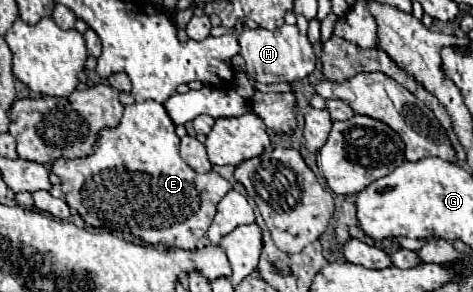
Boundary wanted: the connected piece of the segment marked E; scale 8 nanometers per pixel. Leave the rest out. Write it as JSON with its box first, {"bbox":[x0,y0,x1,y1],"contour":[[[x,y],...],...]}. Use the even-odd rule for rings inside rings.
{"bbox":[52,102,232,250],"contour":[[[136,102],[126,106],[120,126],[104,130],[100,142],[92,156],[82,160],[64,160],[52,164],[52,172],[62,178],[62,190],[70,208],[76,208],[88,226],[98,226],[106,230],[128,232],[138,236],[146,244],[154,246],[178,246],[184,250],[198,248],[206,240],[206,232],[216,216],[218,202],[232,190],[232,184],[224,180],[214,170],[206,174],[194,172],[178,154],[180,138],[176,136],[175,124],[166,114],[164,106],[158,102]]]}

